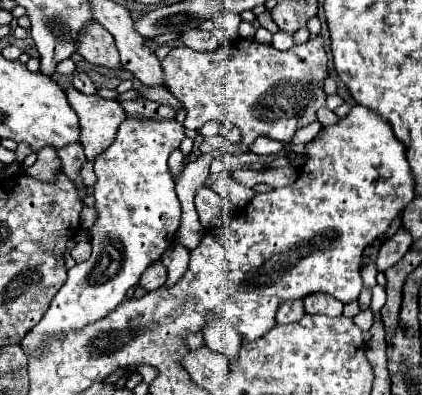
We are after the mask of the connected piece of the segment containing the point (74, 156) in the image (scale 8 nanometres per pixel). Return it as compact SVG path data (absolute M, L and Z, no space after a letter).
M69 144L67 148L59 150L57 154L59 154L59 158L63 160L63 172L77 184L77 188L79 188L79 198L81 198L81 202L83 202L83 200L85 200L85 190L87 190L87 186L85 186L85 182L83 182L83 178L81 178L81 166L85 164L83 146L81 146L81 144Z

